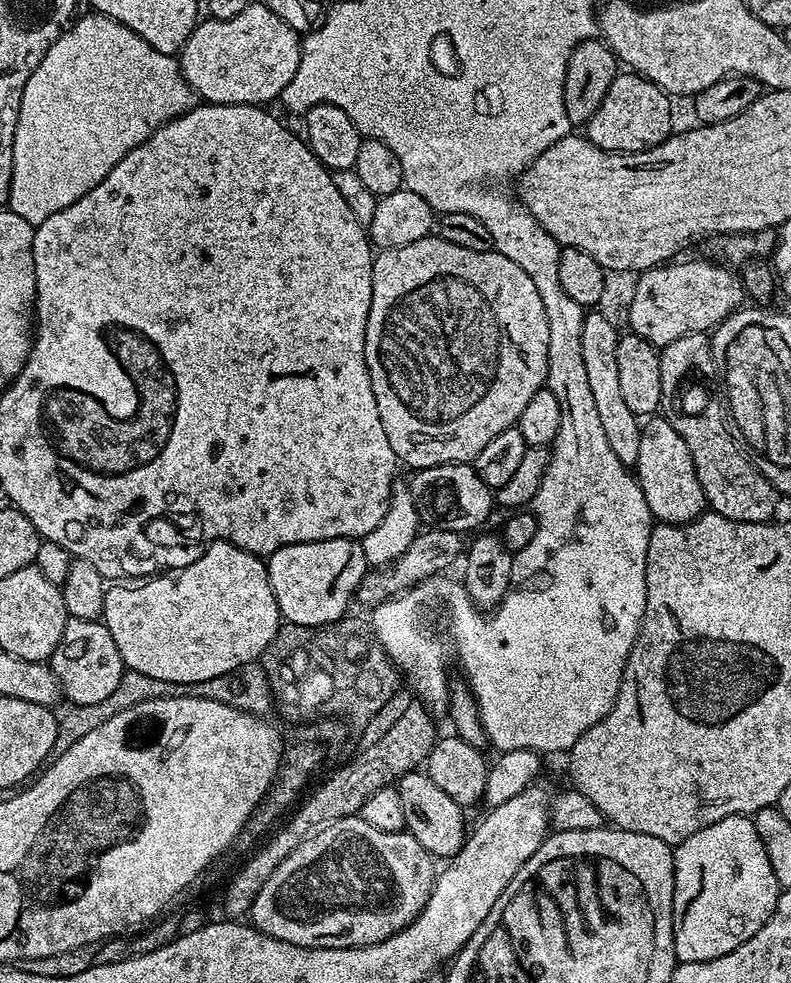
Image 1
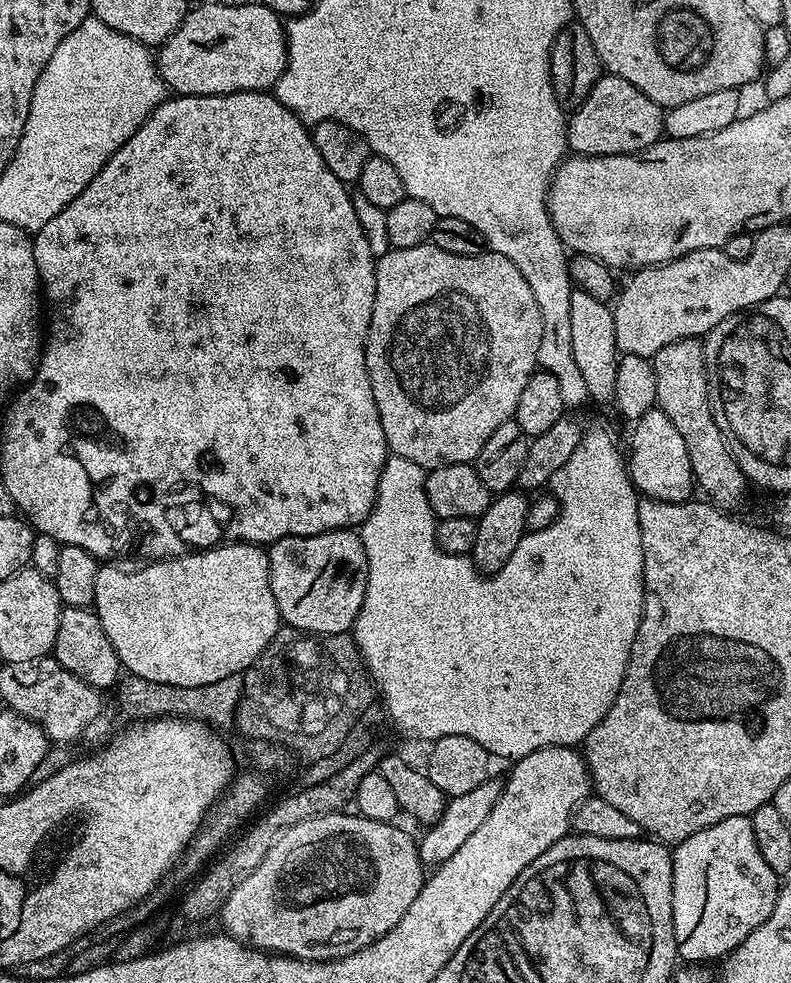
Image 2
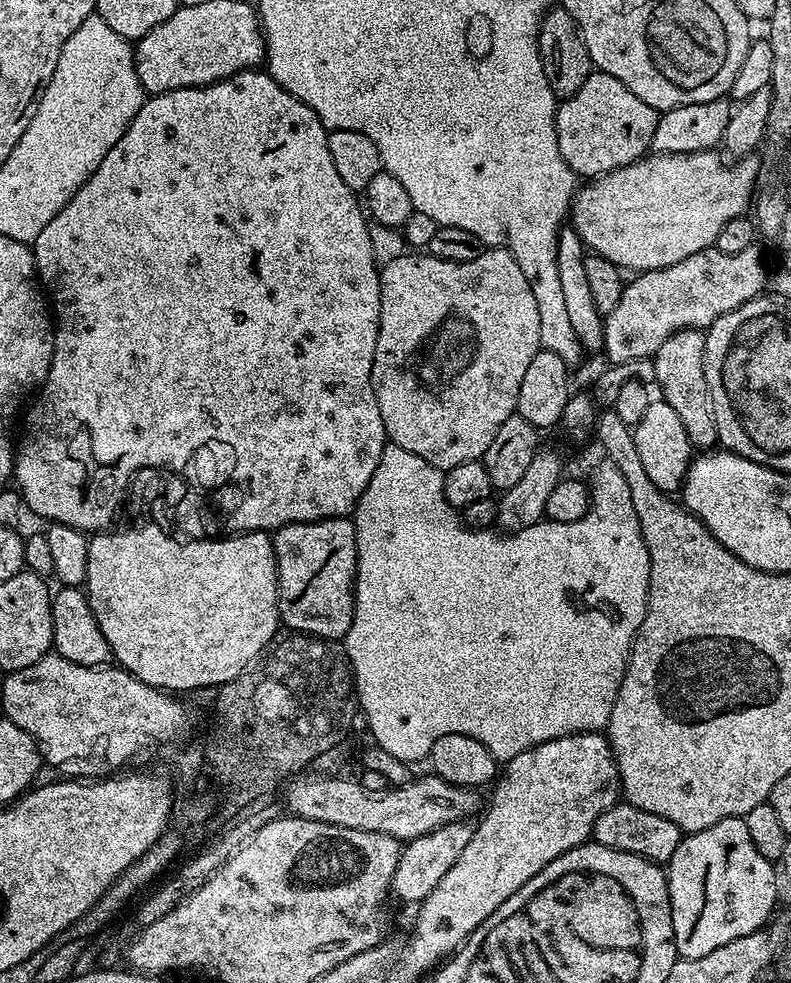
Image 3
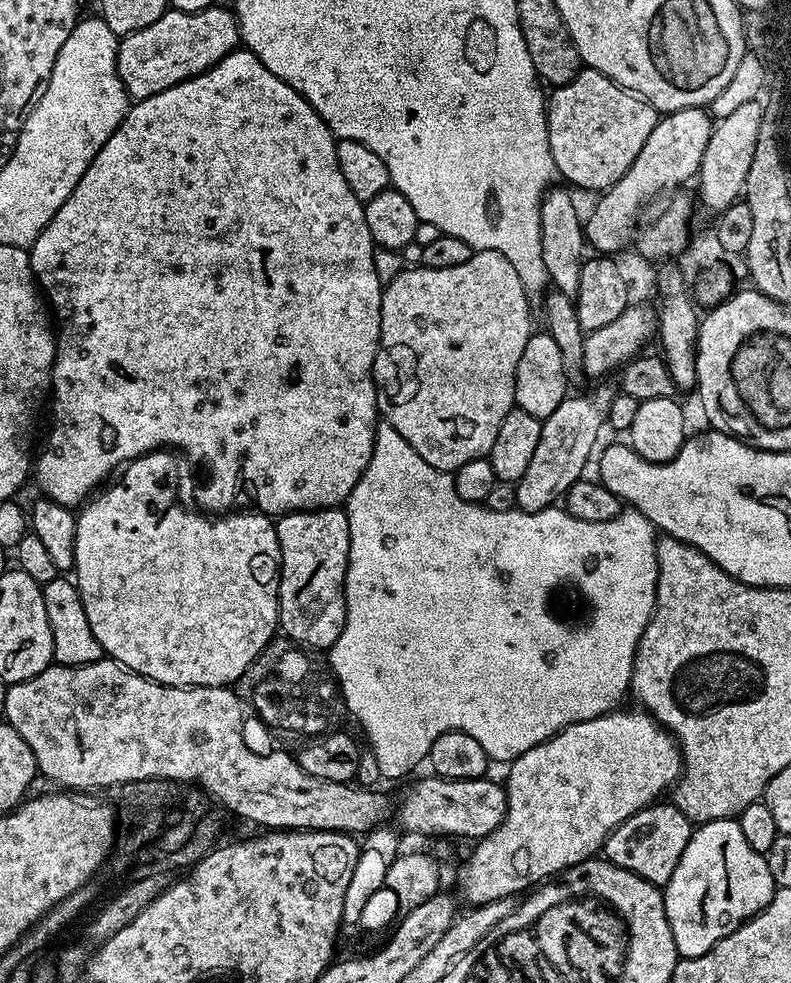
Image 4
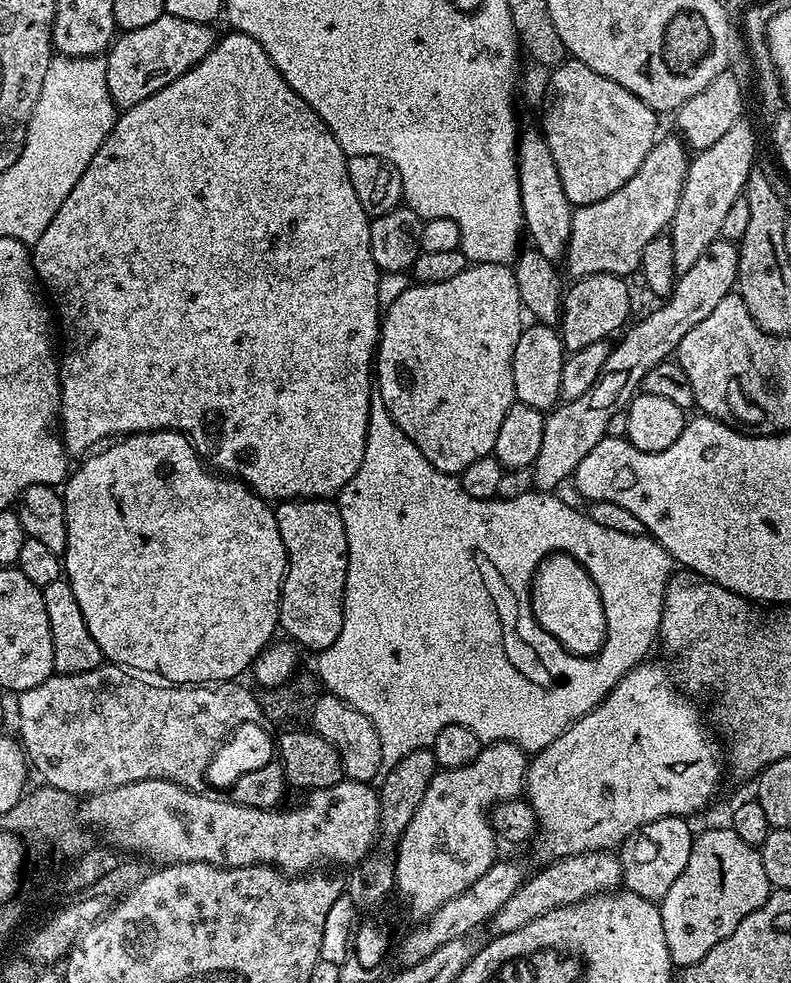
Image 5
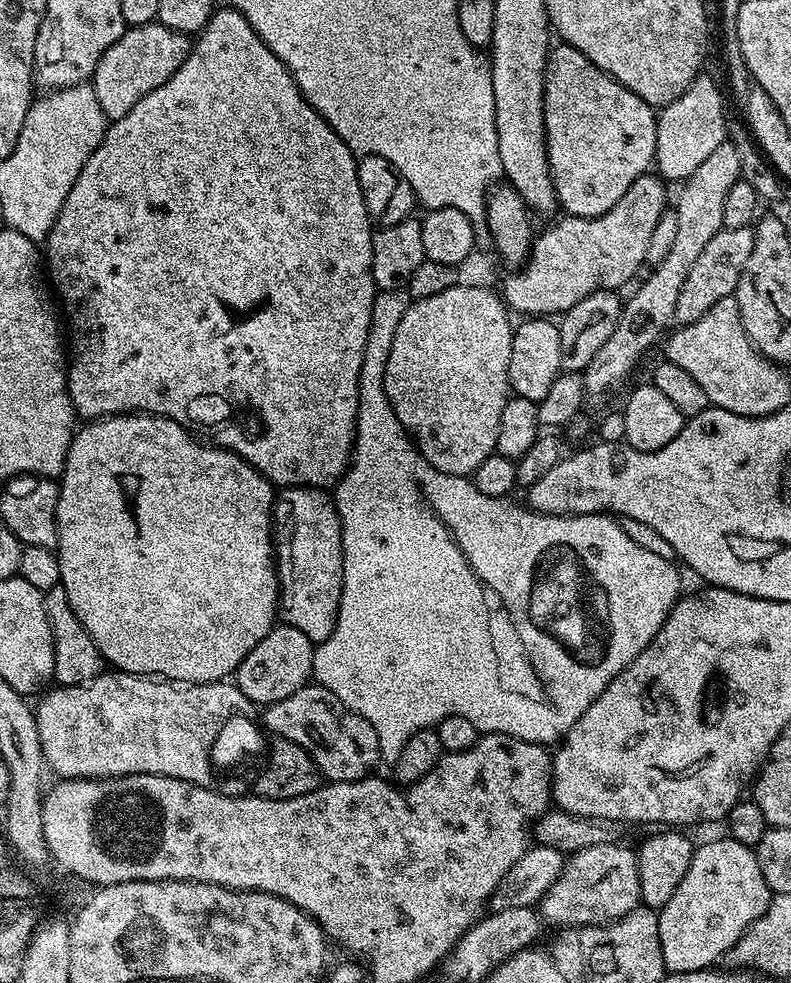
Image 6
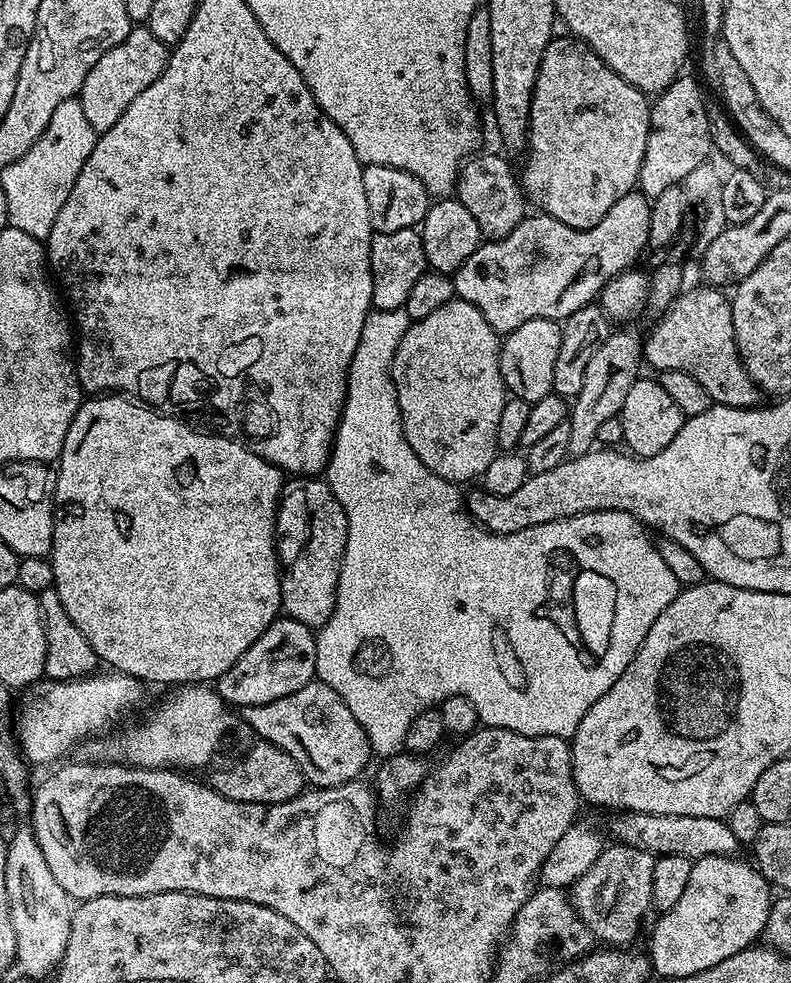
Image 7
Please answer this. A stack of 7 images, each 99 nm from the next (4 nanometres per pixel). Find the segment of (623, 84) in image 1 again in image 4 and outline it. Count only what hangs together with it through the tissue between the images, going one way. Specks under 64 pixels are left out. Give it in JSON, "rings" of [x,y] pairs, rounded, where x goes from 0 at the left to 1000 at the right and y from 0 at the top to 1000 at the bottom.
{"rings":[[[742,67],[735,68],[733,74],[714,85],[699,89],[695,97],[690,102],[693,108],[693,139],[695,140],[695,157],[700,157],[700,169],[704,176],[709,180],[713,179],[719,183],[717,186],[722,188],[724,192],[728,191],[745,191],[750,197],[757,197],[769,191],[776,185],[781,185],[781,181],[786,181],[786,177],[791,177],[791,173],[796,173],[796,169],[802,165],[802,161],[807,161],[807,153],[812,153],[812,149],[817,145],[817,140],[822,140],[822,132],[827,132],[832,121],[832,115],[829,111],[823,110],[810,98],[804,98],[799,94],[793,94],[785,85],[777,85],[771,79],[766,79],[766,75],[761,75],[756,71],[745,69]]]}

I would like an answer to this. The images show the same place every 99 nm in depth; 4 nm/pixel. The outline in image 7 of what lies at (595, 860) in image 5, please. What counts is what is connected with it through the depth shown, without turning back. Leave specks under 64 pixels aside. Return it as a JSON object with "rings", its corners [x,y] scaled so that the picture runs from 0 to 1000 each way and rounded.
{"rings":[[[774,857],[759,868],[751,881],[746,881],[746,885],[723,900],[723,925],[755,957],[764,956],[759,958],[769,962],[794,962],[808,950],[809,939],[822,928],[828,876],[829,872],[817,865],[802,865],[802,861]]]}

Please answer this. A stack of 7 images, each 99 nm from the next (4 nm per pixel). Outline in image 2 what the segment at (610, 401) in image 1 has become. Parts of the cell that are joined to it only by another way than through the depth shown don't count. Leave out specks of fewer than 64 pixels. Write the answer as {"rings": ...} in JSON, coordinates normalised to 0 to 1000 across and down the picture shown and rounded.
{"rings":[[[724,292],[721,299],[721,349],[726,356],[726,368],[731,368],[745,404],[750,408],[772,408],[784,367],[776,344],[776,319],[765,306],[750,303],[741,295],[729,292]]]}

